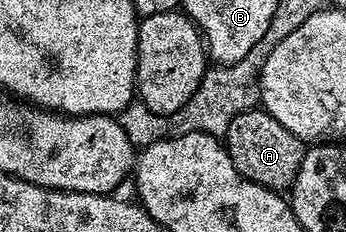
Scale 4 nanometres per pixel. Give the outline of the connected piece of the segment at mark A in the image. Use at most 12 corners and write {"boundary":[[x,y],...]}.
{"boundary":[[261,107],[228,123],[224,144],[244,179],[294,184],[307,151]]}

